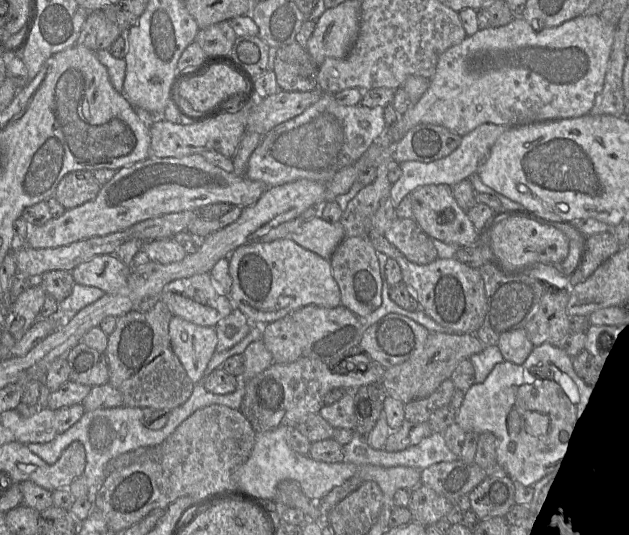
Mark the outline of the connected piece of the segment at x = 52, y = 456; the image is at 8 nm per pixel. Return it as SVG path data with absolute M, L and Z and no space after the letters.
M238 378L237 389L229 394L214 394L206 390L203 383L194 384L194 389L189 399L182 405L172 409L169 412L169 418L165 426L159 430L150 430L144 426L143 412L139 407L114 407L99 408L91 411L85 411L83 416L68 430L58 433L56 437L48 443L28 443L27 447L47 464L54 464L61 453L75 441L79 441L85 448L86 465L84 476L88 486L88 497L94 502L94 496L106 479L106 465L114 457L135 450L137 448L146 448L158 446L175 429L196 410L212 404L225 405L234 410L240 410L243 397L245 395L245 384Z

